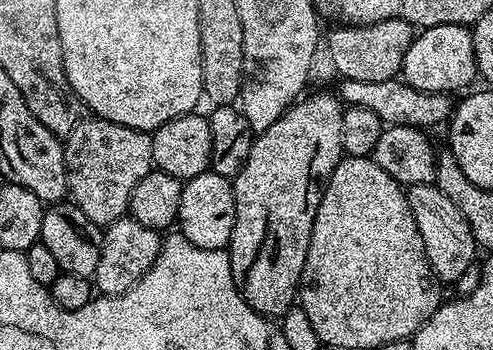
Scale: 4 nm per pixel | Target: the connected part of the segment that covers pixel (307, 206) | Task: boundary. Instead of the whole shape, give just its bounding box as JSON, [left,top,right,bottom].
[229,92,345,319]

